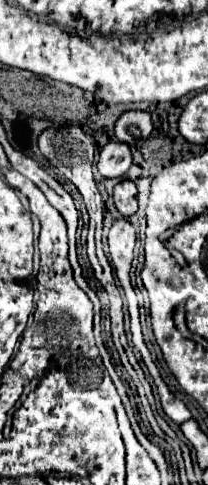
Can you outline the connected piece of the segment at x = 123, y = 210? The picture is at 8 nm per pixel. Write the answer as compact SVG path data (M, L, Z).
M125 179L115 185L115 205L123 217L129 217L137 211L137 187L133 181Z

